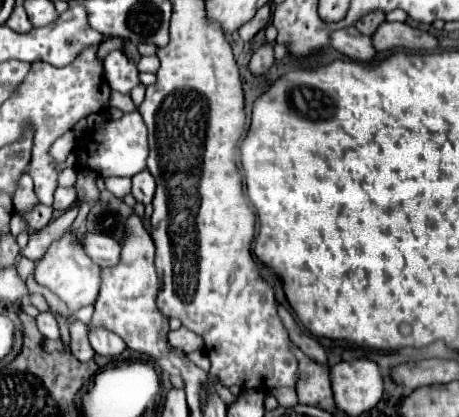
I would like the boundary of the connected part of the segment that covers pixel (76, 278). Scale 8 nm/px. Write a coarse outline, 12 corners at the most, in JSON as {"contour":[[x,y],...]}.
{"contour":[[66,233],[36,263],[36,283],[78,311],[98,297],[100,267]]}

